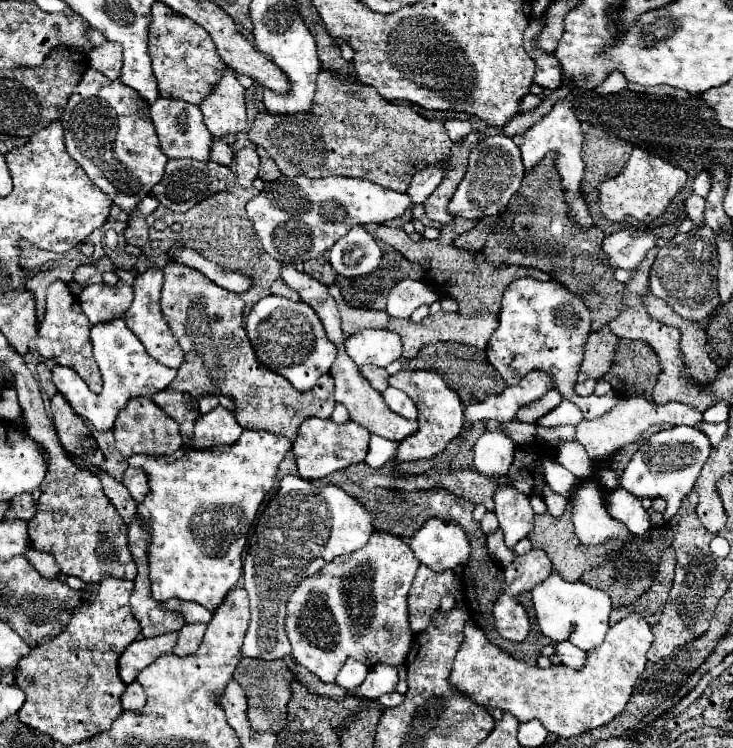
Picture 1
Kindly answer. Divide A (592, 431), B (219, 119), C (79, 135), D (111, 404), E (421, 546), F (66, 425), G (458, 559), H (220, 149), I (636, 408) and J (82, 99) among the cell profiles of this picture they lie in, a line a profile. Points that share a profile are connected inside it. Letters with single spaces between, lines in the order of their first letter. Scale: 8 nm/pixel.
A I
B
C J
D
E G
F
H

